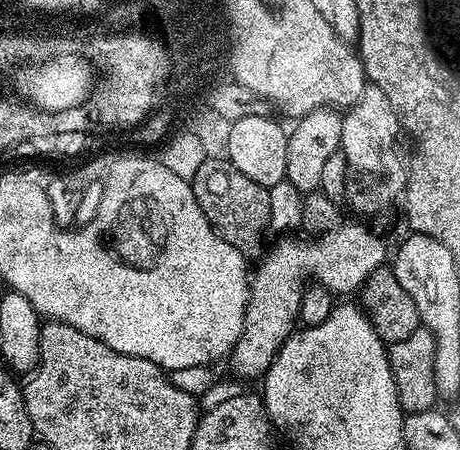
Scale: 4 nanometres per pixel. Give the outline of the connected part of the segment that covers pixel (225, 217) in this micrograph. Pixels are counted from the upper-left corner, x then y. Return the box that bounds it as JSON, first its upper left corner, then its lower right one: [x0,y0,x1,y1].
[190,156,271,258]

